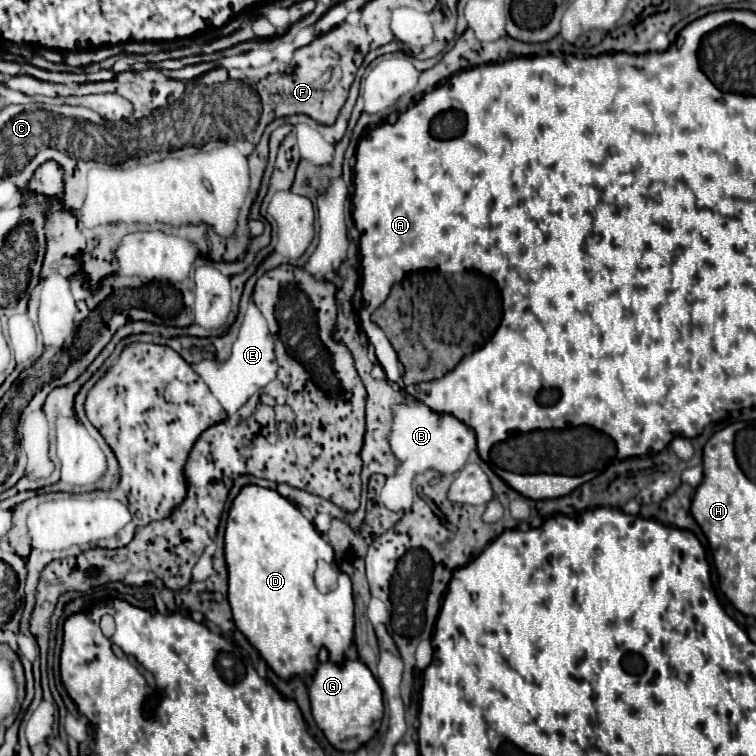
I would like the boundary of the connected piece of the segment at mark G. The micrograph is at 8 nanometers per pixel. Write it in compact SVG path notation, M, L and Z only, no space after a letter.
M322 648L318 654L318 666L312 674L308 696L312 704L312 716L318 728L324 732L328 742L338 750L354 752L358 746L350 746L350 742L364 744L370 740L376 730L380 728L384 704L382 704L382 690L372 676L370 668L362 660L344 660L344 664L330 662L328 650Z

